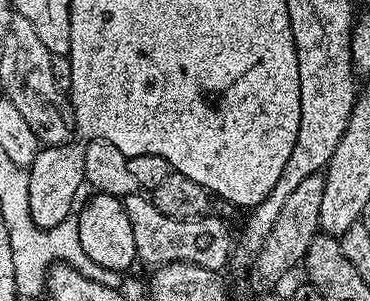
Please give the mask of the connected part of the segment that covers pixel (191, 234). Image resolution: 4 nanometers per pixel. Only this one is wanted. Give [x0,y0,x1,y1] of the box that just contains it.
[123,192,233,271]

